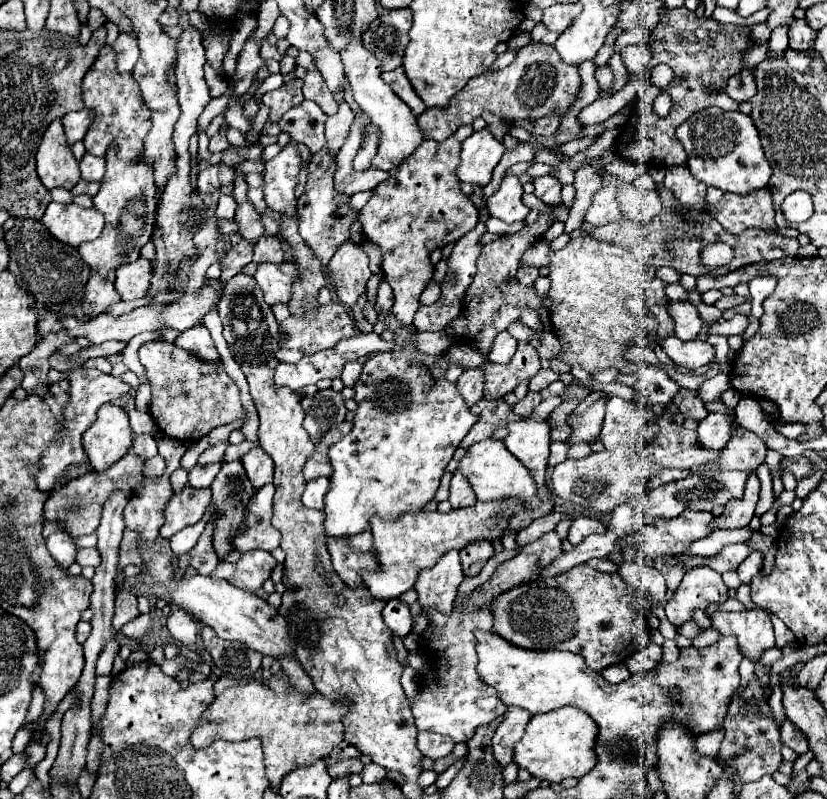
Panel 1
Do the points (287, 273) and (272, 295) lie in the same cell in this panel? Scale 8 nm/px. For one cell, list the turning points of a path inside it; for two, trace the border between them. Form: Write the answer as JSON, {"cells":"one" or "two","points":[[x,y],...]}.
{"cells":"one","points":[[280,278]]}

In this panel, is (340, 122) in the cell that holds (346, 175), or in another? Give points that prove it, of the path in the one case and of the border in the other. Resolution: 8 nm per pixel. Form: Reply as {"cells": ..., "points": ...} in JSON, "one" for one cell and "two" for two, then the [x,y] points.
{"cells":"two","points":[[336,156],[336,154],[339,152],[339,149],[341,149],[350,133],[350,128],[356,115]]}

